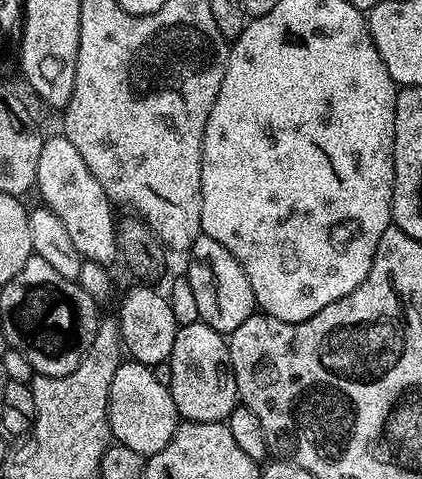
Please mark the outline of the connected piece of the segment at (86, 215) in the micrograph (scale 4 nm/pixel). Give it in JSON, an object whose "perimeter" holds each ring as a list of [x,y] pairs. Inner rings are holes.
{"perimeter":[[[62,135],[48,136],[41,147],[41,159],[37,163],[35,176],[37,193],[43,196],[42,204],[65,223],[65,231],[73,238],[77,251],[89,261],[106,267],[116,263],[119,254],[118,239],[116,237],[117,216],[111,200],[105,195],[101,183],[85,167],[85,159],[81,159],[77,147],[69,143],[69,139]]]}

